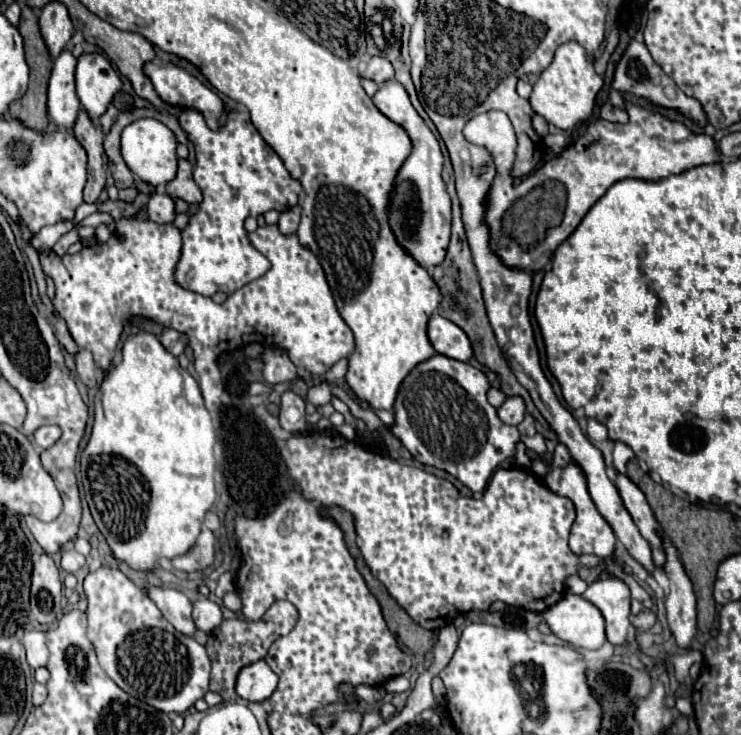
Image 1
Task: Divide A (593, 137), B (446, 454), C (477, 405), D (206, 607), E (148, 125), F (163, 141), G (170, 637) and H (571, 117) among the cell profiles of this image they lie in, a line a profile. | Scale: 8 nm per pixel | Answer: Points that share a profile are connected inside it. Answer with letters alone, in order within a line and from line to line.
A
B C
D
E F
G
H

